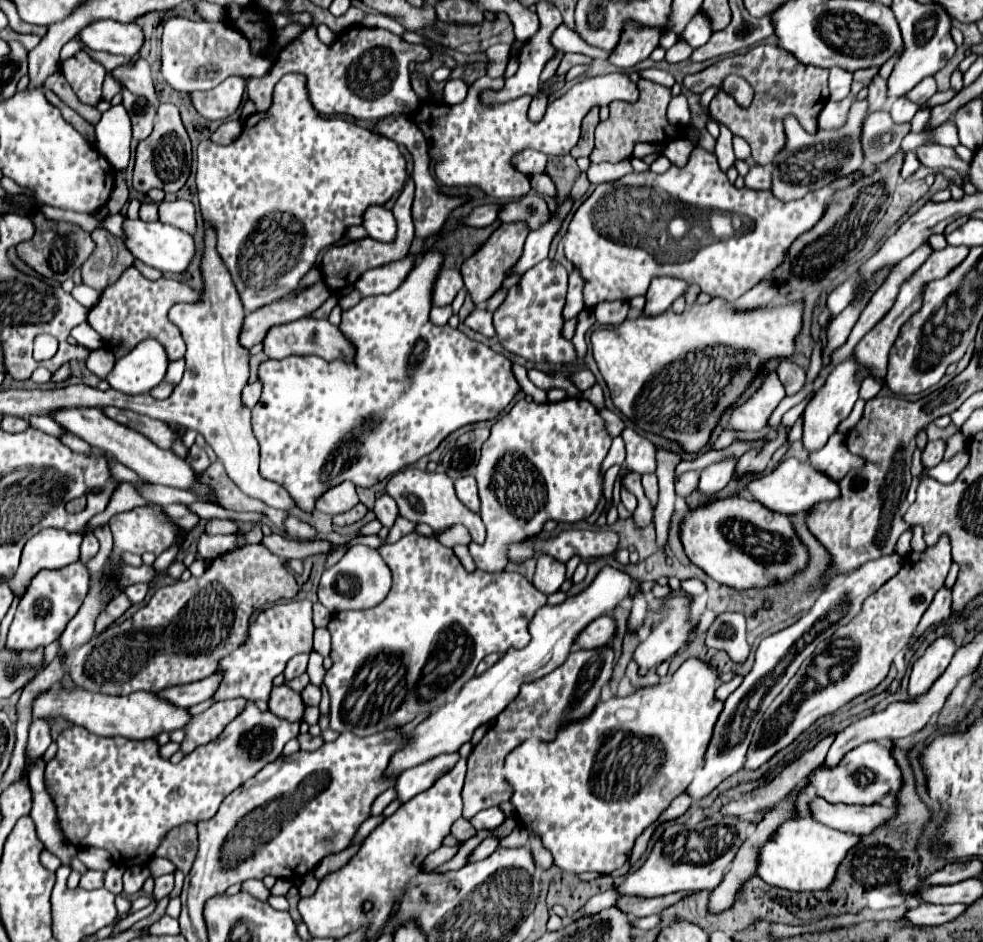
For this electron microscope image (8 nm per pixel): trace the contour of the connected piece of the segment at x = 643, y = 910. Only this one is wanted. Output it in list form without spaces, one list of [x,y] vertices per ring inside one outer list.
[[[671,893],[671,895],[663,895],[663,897],[653,897],[653,899],[643,899],[643,897],[619,897],[615,907],[619,911],[623,911],[625,915],[633,915],[633,917],[645,917],[645,915],[653,915],[653,913],[661,913],[663,909],[667,909],[669,905],[677,903],[679,899],[687,897],[691,893]]]

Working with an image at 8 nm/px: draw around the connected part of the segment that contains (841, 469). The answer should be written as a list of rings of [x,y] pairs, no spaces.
[[[833,433],[829,437],[829,441],[825,443],[825,447],[821,447],[809,455],[809,461],[817,471],[825,473],[827,477],[831,477],[835,481],[845,477],[847,471],[861,467],[865,463],[861,457],[849,453],[849,449],[845,447],[845,435],[841,435],[841,433]]]

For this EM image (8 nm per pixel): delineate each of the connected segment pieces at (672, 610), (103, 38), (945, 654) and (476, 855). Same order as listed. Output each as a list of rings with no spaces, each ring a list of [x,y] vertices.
[[[669,595],[665,599],[663,617],[651,627],[651,633],[641,641],[633,653],[639,667],[639,675],[647,675],[657,669],[663,661],[669,661],[675,653],[687,647],[693,635],[693,625],[689,621],[691,599],[683,595]]]
[[[103,19],[87,25],[77,35],[91,51],[107,51],[113,55],[133,57],[143,47],[143,31],[135,23],[117,23]]]
[[[951,635],[937,637],[927,651],[913,663],[911,679],[909,679],[909,695],[919,697],[929,691],[929,685],[945,671],[949,665],[953,653],[959,649],[955,639]]]
[[[487,837],[473,853],[471,853],[471,857],[469,857],[469,861],[477,861],[477,859],[485,859],[485,857],[489,857],[495,849],[499,847],[499,839],[497,837]]]

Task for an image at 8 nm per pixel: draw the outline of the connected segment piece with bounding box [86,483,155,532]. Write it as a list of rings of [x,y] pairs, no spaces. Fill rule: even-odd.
[[[119,483],[105,511],[95,515],[89,521],[86,532],[93,532],[100,525],[109,522],[115,514],[130,511],[138,506],[153,506],[155,503],[143,498],[136,489],[128,483]]]

